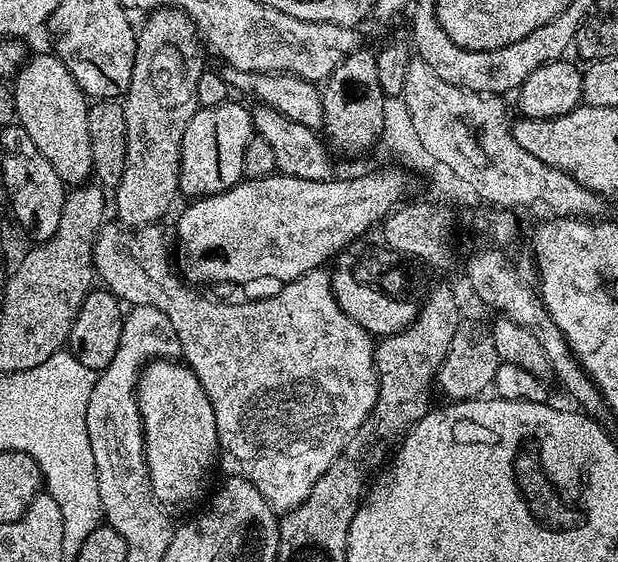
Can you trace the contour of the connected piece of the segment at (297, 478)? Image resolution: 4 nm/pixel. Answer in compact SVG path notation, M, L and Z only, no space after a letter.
M119 223L101 225L100 233L96 236L96 242L92 248L92 267L95 276L98 278L99 284L109 293L114 294L121 302L127 303L129 306L158 307L158 311L162 311L166 315L166 319L170 319L170 323L174 326L174 335L178 335L183 360L194 371L194 375L198 375L198 379L210 399L210 407L214 407L214 423L218 427L221 450L225 454L228 452L240 464L239 472L247 477L250 483L254 483L254 487L258 487L258 491L268 500L268 504L273 509L287 511L298 507L298 503L302 503L306 499L306 495L310 495L314 483L318 483L318 479L322 479L322 475L328 470L330 463L334 463L334 459L338 459L346 442L354 436L358 427L362 427L362 423L370 415L370 411L378 399L380 378L376 375L374 338L371 333L358 327L358 323L354 323L354 319L350 319L350 315L346 315L346 311L342 311L342 307L338 307L338 299L332 290L332 274L324 267L312 269L306 275L287 282L281 288L284 290L274 294L273 297L264 297L261 301L248 301L245 305L231 305L228 301L211 301L210 298L195 293L195 291L200 291L193 288L177 272L170 260L170 241L169 238L168 241L164 238L162 226L163 224L160 223L143 225L141 229L135 230Z

